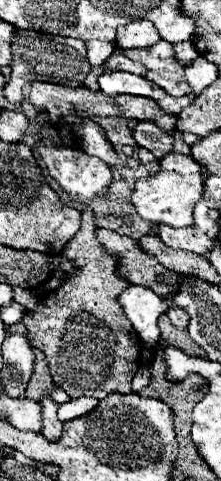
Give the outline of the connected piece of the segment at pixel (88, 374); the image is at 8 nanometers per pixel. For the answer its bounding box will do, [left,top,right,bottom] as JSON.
[23,209,141,397]

